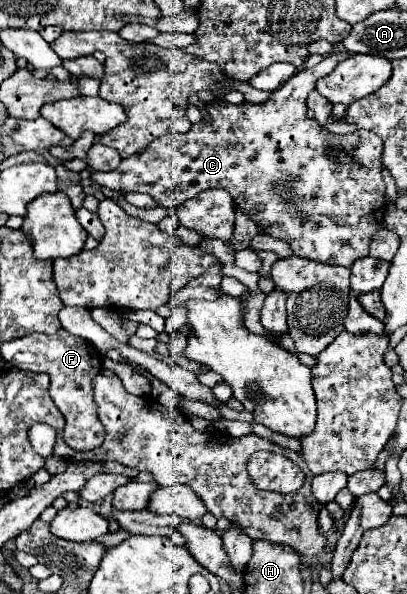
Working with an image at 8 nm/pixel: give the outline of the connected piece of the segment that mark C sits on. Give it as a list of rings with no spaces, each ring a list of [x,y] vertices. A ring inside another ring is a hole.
[[[327,55],[319,65],[297,71],[285,85],[273,91],[273,95],[265,103],[247,101],[241,105],[233,105],[223,99],[217,99],[209,107],[209,113],[213,117],[211,125],[199,121],[187,133],[167,133],[149,143],[143,155],[131,155],[123,159],[121,165],[113,171],[95,171],[91,173],[91,179],[111,191],[149,193],[161,207],[167,209],[177,207],[179,203],[195,197],[205,189],[225,189],[231,193],[237,207],[245,209],[251,219],[259,227],[263,227],[265,233],[287,241],[293,253],[329,265],[351,267],[357,259],[369,255],[369,239],[377,229],[383,227],[385,183],[379,169],[379,155],[383,151],[383,143],[375,133],[365,129],[357,129],[346,135],[329,133],[315,119],[307,117],[305,105],[305,99],[309,91],[315,89],[317,79],[329,75],[335,65],[345,57],[349,55]],[[334,148],[343,149],[353,155],[355,163],[333,163],[325,151]]]

